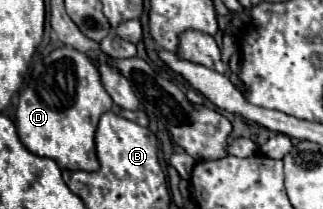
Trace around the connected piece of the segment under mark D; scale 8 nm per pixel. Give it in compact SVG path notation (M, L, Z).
M62 46L44 58L44 72L20 94L16 108L18 136L30 152L54 158L60 168L94 172L98 170L94 132L100 114L112 106L114 102L104 90L98 66L72 46Z

